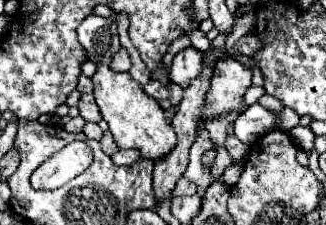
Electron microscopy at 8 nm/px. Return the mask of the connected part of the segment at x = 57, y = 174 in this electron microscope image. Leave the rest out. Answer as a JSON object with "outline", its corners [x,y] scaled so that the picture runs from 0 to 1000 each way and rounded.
{"outline":[[[212,636],[199,671],[144,707],[92,787],[107,840],[169,840],[236,787],[279,733],[279,662],[261,636]]]}

